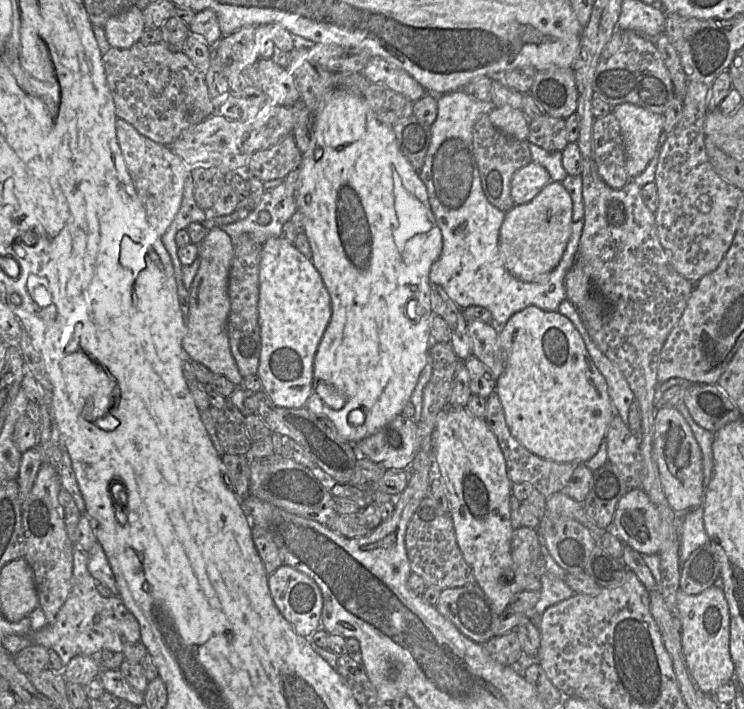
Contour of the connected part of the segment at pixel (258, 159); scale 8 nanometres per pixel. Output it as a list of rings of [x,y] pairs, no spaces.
[[[287,133],[276,141],[261,142],[254,146],[245,160],[244,168],[261,180],[284,179],[292,167],[301,162],[301,151],[293,133]]]

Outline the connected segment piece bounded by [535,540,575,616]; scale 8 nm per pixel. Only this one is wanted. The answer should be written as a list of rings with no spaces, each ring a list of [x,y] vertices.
[[[542,540],[541,553],[545,560],[546,571],[540,577],[542,585],[540,598],[535,605],[535,612],[540,616],[548,607],[566,600],[575,594],[564,580],[567,571],[556,563]]]

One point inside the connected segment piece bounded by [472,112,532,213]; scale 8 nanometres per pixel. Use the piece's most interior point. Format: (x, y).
(498, 155)

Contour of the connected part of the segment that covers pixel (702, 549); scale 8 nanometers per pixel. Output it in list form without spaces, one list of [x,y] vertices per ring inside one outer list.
[[[708,541],[695,549],[680,568],[679,590],[698,595],[714,585],[720,576],[720,565],[712,544]]]

